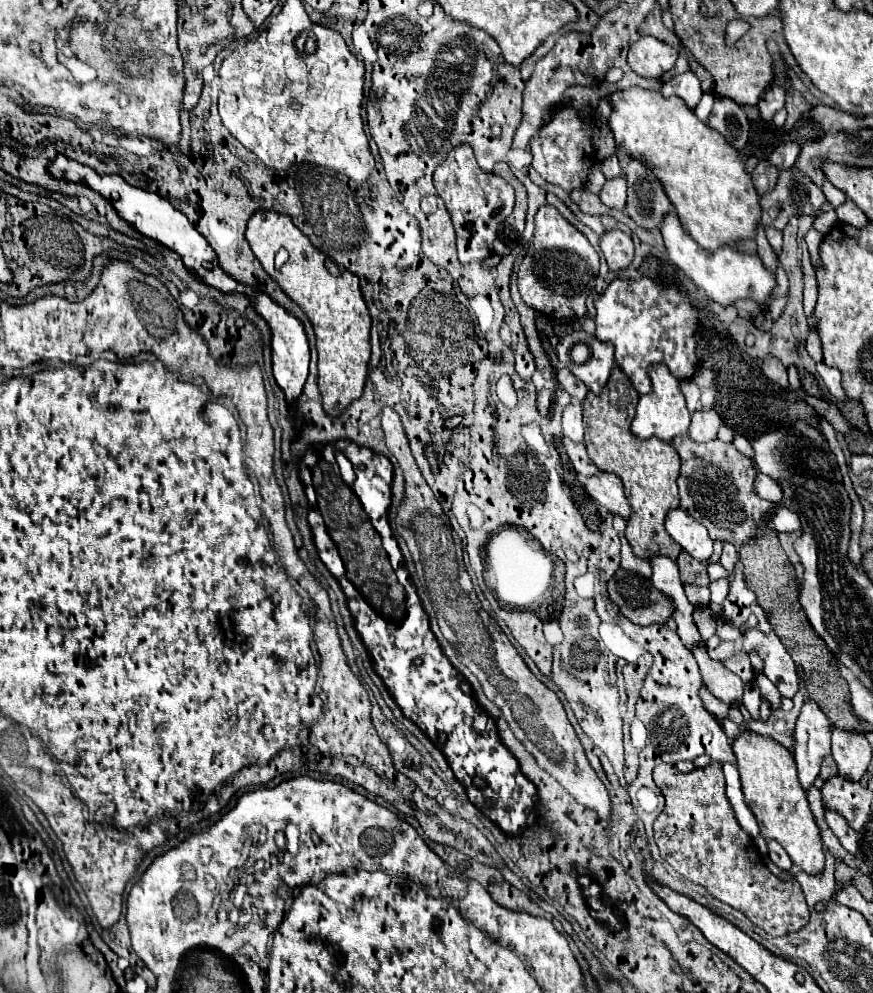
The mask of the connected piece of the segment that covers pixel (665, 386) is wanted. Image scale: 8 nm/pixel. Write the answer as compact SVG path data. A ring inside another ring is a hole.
M665 366L649 368L649 376L651 376L651 382L653 382L653 390L639 398L637 412L635 412L635 418L631 422L631 432L639 438L657 436L665 442L671 442L673 436L687 434L689 424L691 424L691 414L685 406L685 398L681 394L681 390L679 390L679 380L671 376L669 368L665 368Z

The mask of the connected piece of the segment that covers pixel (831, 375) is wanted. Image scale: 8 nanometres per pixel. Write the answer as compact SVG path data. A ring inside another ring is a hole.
M817 362L817 374L823 378L825 386L829 388L829 392L839 398L839 400L845 400L845 392L841 388L841 374L835 370L835 368L829 368L825 366L823 362Z

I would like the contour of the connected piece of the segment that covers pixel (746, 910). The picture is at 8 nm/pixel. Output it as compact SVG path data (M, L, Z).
M711 760L711 764L703 768L695 768L687 774L679 772L675 766L659 764L653 770L653 780L659 786L661 794L665 796L665 808L653 822L653 832L655 832L653 838L665 862L669 862L687 880L701 884L717 900L741 910L755 926L765 930L769 936L785 936L789 932L797 932L809 922L809 908L799 884L783 882L777 876L773 876L763 866L761 858L755 858L759 856L759 852L753 844L753 838L745 836L737 820L733 820L733 810L725 800L725 778L719 762Z

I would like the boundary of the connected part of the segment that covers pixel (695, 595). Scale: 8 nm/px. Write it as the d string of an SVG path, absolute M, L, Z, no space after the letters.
M685 584L685 594L689 598L689 602L697 608L705 608L710 602L710 590L708 586L691 586L691 584Z

